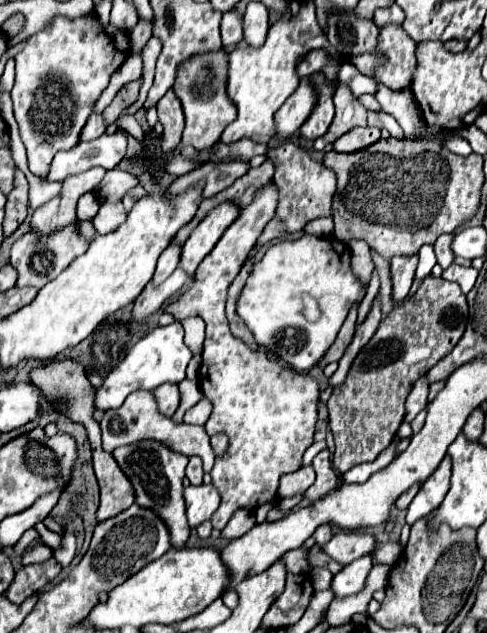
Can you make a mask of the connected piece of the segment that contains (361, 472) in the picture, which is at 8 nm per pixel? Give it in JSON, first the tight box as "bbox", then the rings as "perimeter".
{"bbox":[343,436,399,482],"perimeter":[[[399,436],[393,438],[393,442],[373,460],[373,462],[367,462],[367,464],[359,464],[355,468],[351,468],[349,472],[343,474],[343,480],[345,482],[365,482],[373,472],[377,472],[379,468],[383,468],[387,464],[387,458],[393,458],[395,456],[395,448],[399,444]]]}

